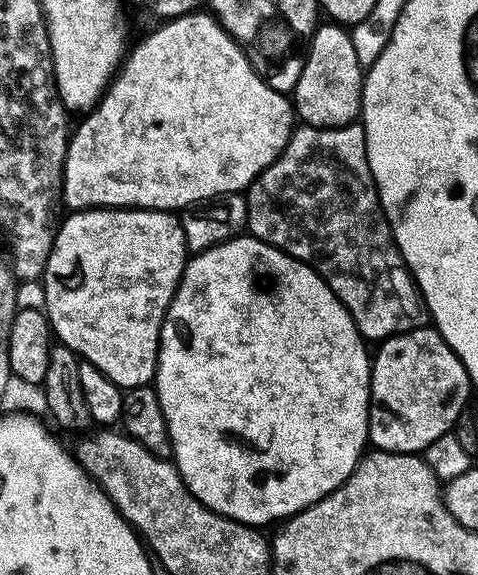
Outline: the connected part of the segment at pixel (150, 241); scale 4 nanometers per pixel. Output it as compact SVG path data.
M102 208L99 210L78 210L68 215L65 223L56 227L53 236L53 247L47 256L43 283L45 282L45 303L43 309L49 320L56 341L62 346L71 348L77 357L90 362L99 372L103 372L117 386L147 386L157 376L157 354L161 350L161 329L169 311L171 300L181 283L187 261L187 247L183 236L183 224L176 213L167 210L138 210L136 208Z

